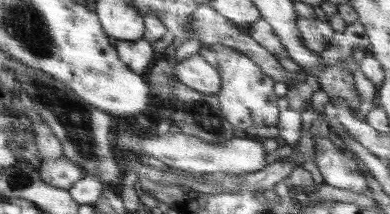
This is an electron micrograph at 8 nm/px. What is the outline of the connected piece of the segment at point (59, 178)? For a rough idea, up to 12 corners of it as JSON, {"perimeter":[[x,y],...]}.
{"perimeter":[[65,156],[43,159],[45,183],[66,190],[85,175]]}

